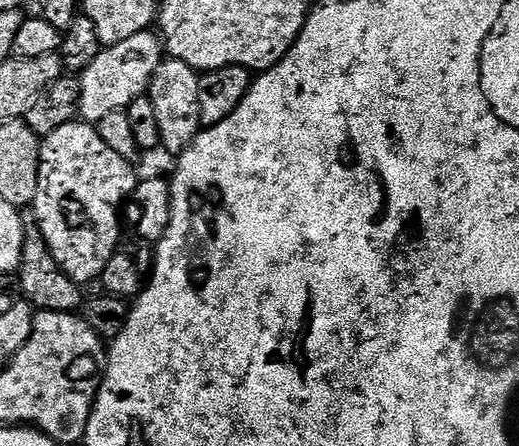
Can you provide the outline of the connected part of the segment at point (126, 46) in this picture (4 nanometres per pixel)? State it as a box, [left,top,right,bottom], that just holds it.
[80,31,166,123]

